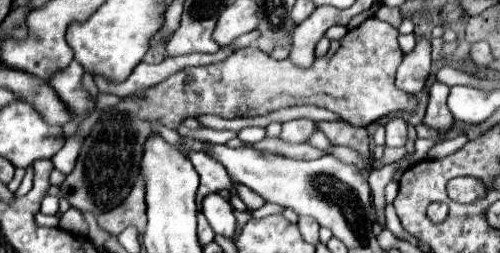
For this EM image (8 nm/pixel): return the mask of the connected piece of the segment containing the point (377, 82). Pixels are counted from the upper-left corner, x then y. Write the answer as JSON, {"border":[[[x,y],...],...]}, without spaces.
{"border":[[[373,16],[359,28],[349,30],[341,40],[333,40],[329,52],[315,58],[309,68],[299,68],[289,58],[275,60],[251,46],[233,52],[217,64],[185,68],[165,82],[147,88],[145,98],[125,98],[115,108],[103,112],[85,138],[77,166],[61,184],[59,196],[79,212],[93,214],[107,212],[121,204],[139,176],[143,144],[155,132],[147,122],[151,118],[169,128],[177,128],[187,116],[217,114],[223,118],[247,118],[293,104],[313,104],[335,112],[355,126],[369,126],[393,112],[413,112],[417,98],[395,86],[395,72],[403,60],[397,34],[391,24]]]}

